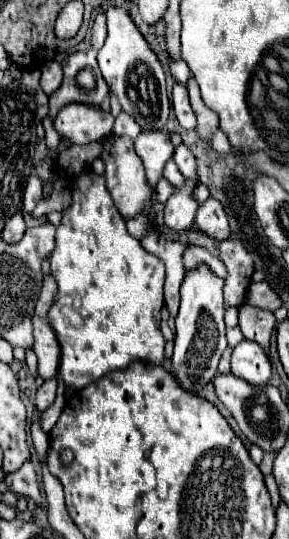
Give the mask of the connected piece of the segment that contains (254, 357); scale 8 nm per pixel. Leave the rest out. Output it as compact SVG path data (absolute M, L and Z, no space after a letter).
M241 341L233 347L231 371L251 385L267 385L271 379L271 359L259 343Z

